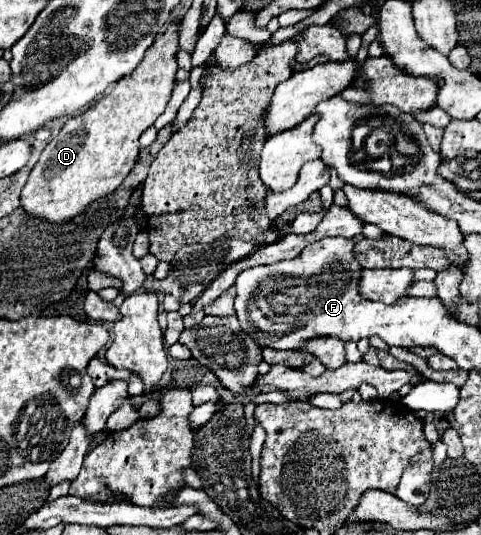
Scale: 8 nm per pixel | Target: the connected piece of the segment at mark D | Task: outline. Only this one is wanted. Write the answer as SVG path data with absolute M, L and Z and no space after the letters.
M170 25L132 73L114 83L90 109L66 121L62 131L42 151L22 189L20 203L28 215L50 223L66 223L82 215L96 199L110 195L126 179L138 161L140 135L154 125L170 101L178 69L176 51L178 25Z

